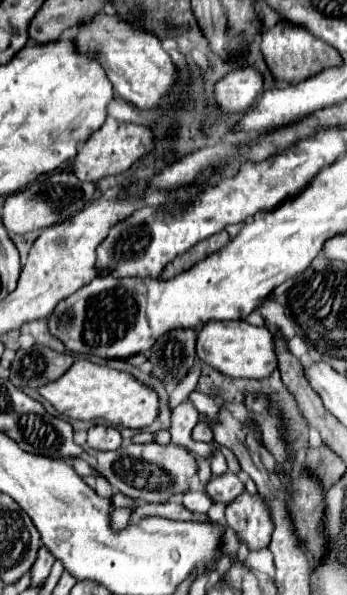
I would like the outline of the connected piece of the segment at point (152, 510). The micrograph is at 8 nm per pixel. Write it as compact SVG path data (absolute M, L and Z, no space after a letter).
M156 503L156 505L144 505L140 509L134 511L132 519L130 521L138 521L140 517L148 517L148 515L158 515L158 517L168 517L168 519L182 519L182 521L194 521L194 519L200 519L200 521L210 521L206 515L200 515L196 517L194 513L190 513L184 505L180 503Z

